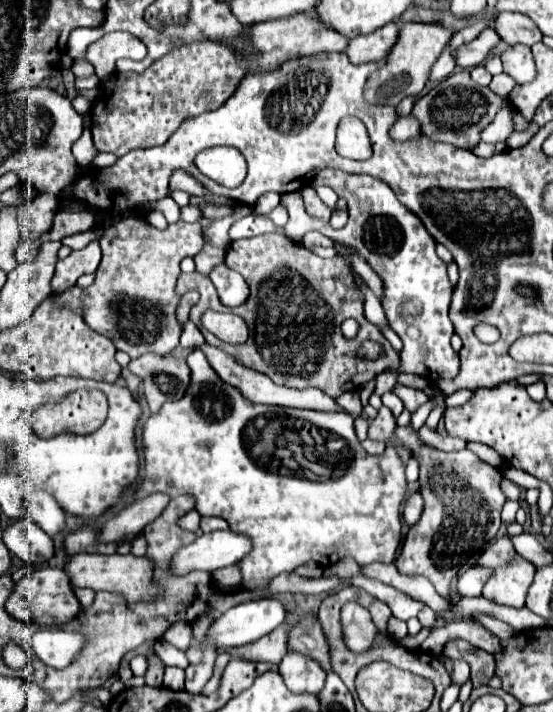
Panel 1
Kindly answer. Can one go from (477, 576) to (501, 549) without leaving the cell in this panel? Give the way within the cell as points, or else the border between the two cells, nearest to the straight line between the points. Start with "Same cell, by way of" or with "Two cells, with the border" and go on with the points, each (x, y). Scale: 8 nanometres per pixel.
Two cells, with the border (477, 564), (482, 566), (482, 568), (490, 568), (491, 570), (490, 579), (486, 582), (486, 585), (482, 590), (482, 596)

